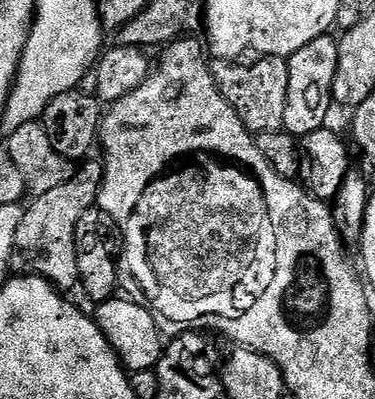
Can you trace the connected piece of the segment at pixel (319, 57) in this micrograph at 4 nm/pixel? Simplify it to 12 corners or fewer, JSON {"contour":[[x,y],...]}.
{"contour":[[318,36],[287,60],[285,128],[306,138],[333,109],[339,43]]}

